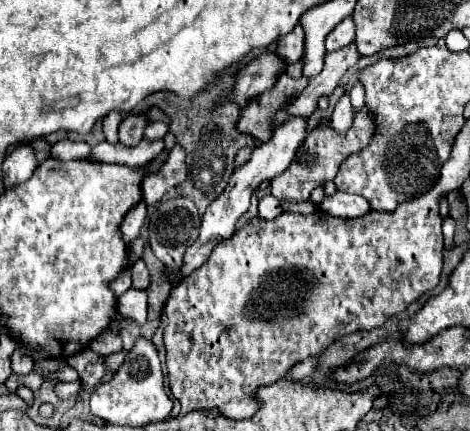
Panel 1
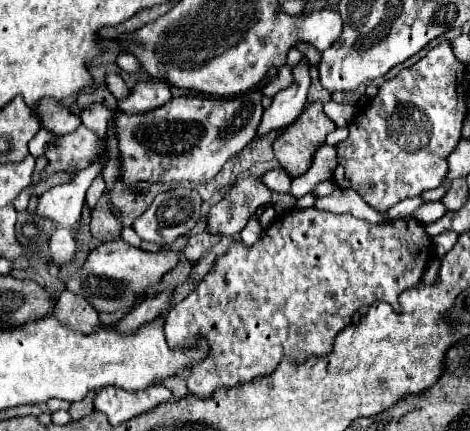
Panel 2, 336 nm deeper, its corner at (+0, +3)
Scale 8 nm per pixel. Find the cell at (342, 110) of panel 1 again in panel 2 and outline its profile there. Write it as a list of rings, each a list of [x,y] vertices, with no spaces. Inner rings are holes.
[[[267,170],[261,176],[261,182],[273,192],[289,192],[289,186],[291,186],[291,178],[289,174],[285,174],[285,170]]]

